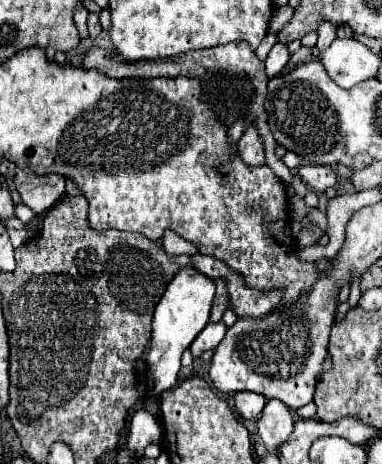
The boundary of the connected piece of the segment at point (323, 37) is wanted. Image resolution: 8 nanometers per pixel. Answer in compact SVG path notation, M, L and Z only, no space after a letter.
M322 20L318 24L318 42L316 42L316 46L320 50L324 50L324 48L328 48L332 44L334 38L336 38L336 26L330 24L330 22L326 22L326 20Z

